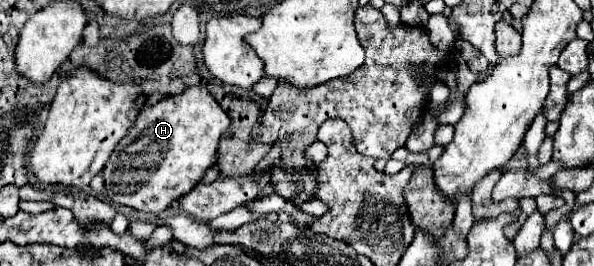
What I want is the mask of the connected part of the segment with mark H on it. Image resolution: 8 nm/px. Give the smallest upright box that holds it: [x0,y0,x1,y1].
[103,86,231,212]

